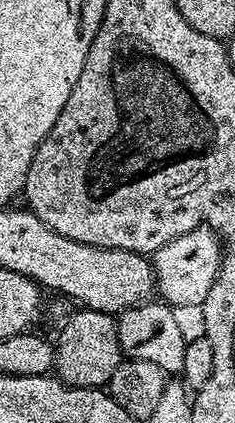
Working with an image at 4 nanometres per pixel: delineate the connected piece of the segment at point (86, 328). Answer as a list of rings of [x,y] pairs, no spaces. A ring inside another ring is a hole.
[[[85,307],[77,310],[66,321],[66,326],[56,336],[53,372],[59,381],[81,389],[96,389],[112,379],[112,371],[124,360],[118,342],[118,322],[109,313]]]

